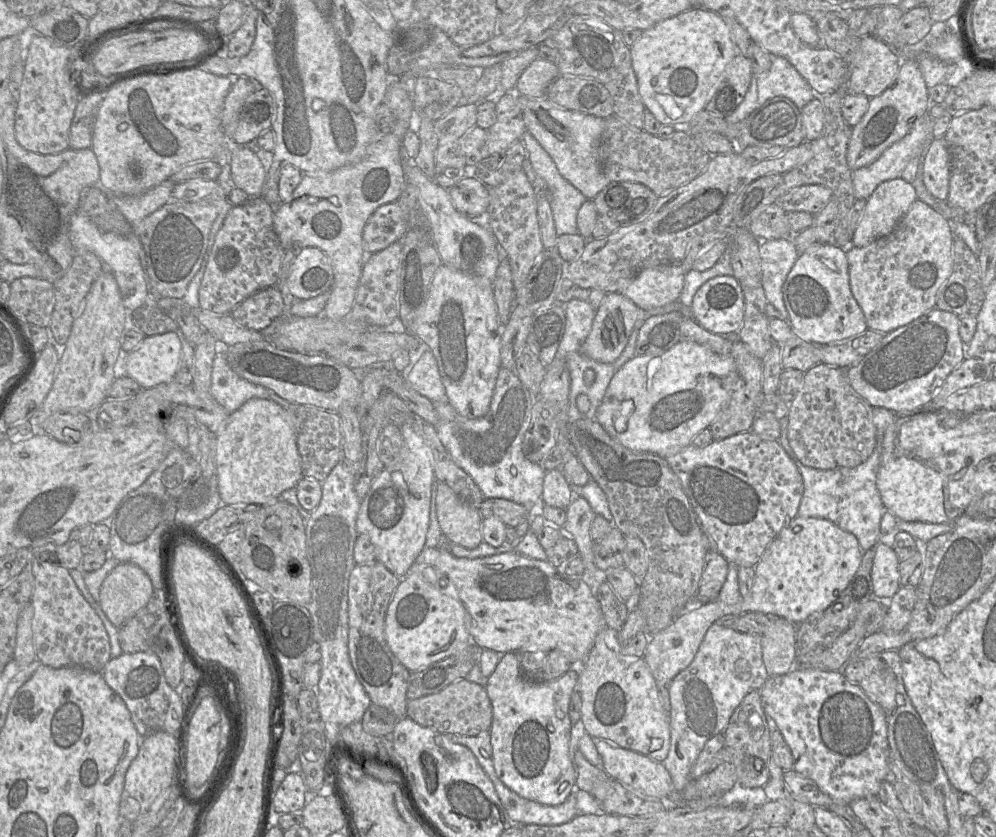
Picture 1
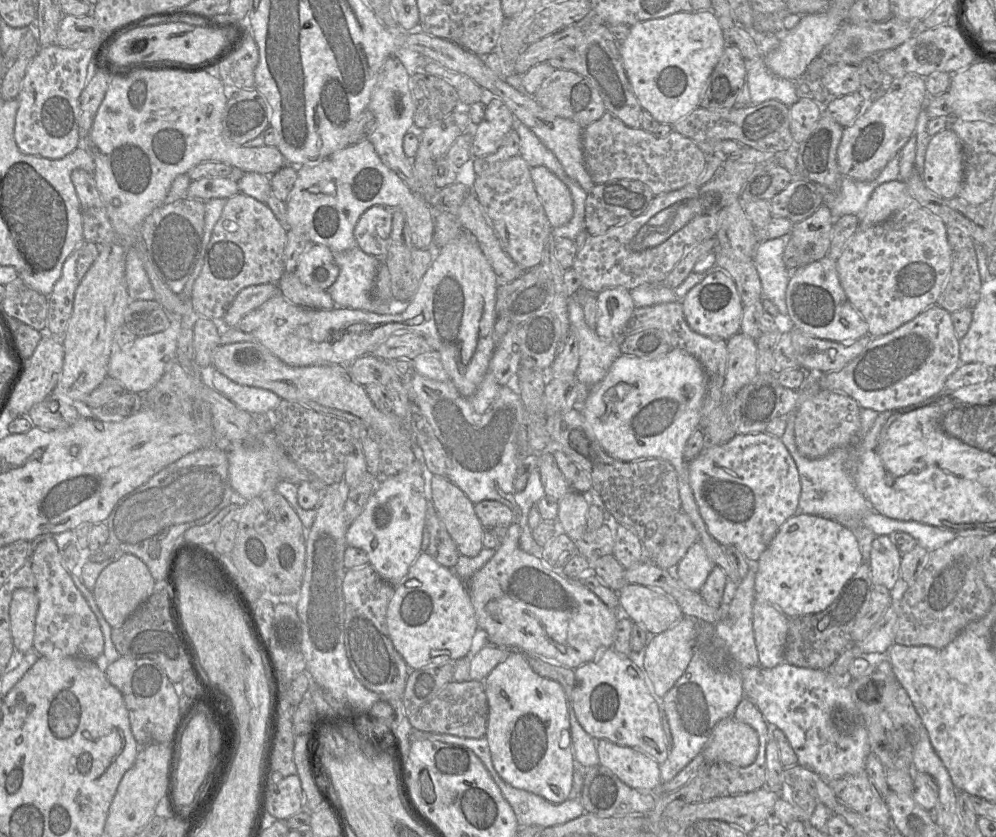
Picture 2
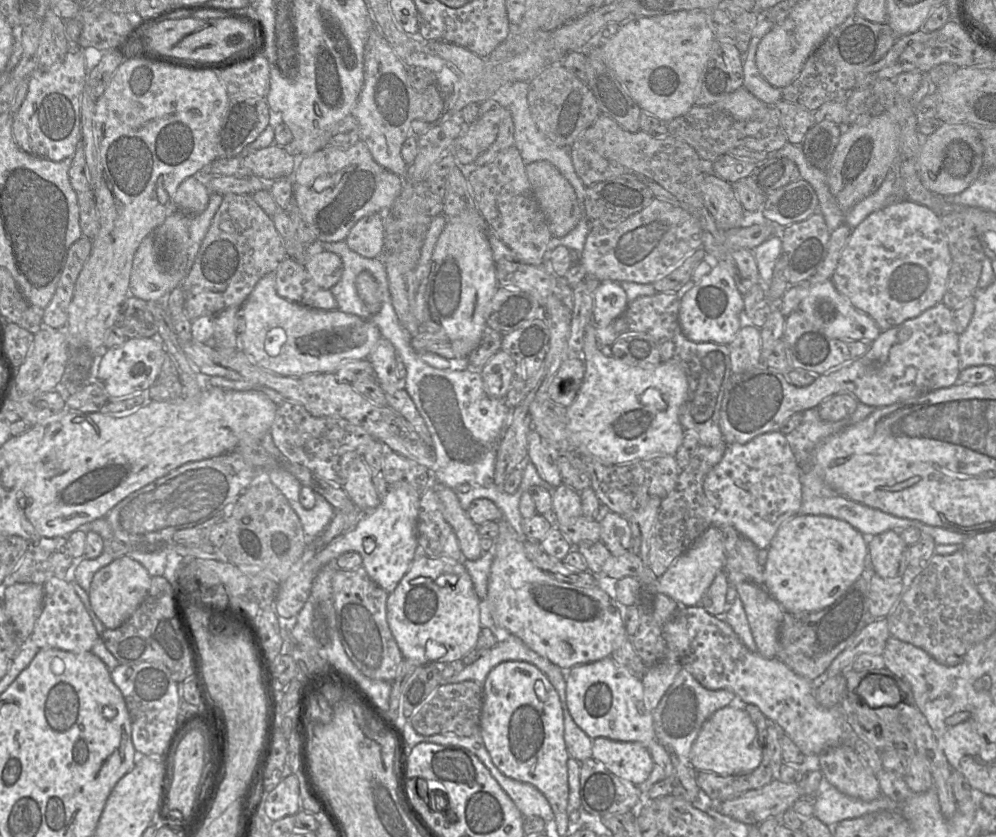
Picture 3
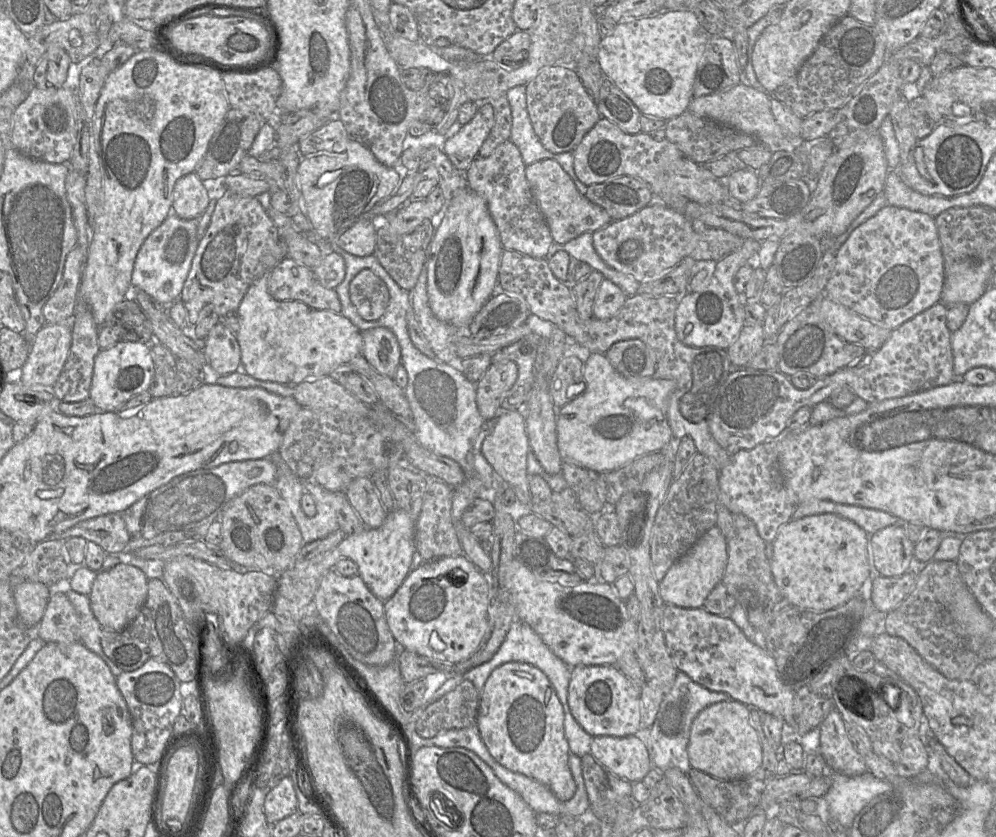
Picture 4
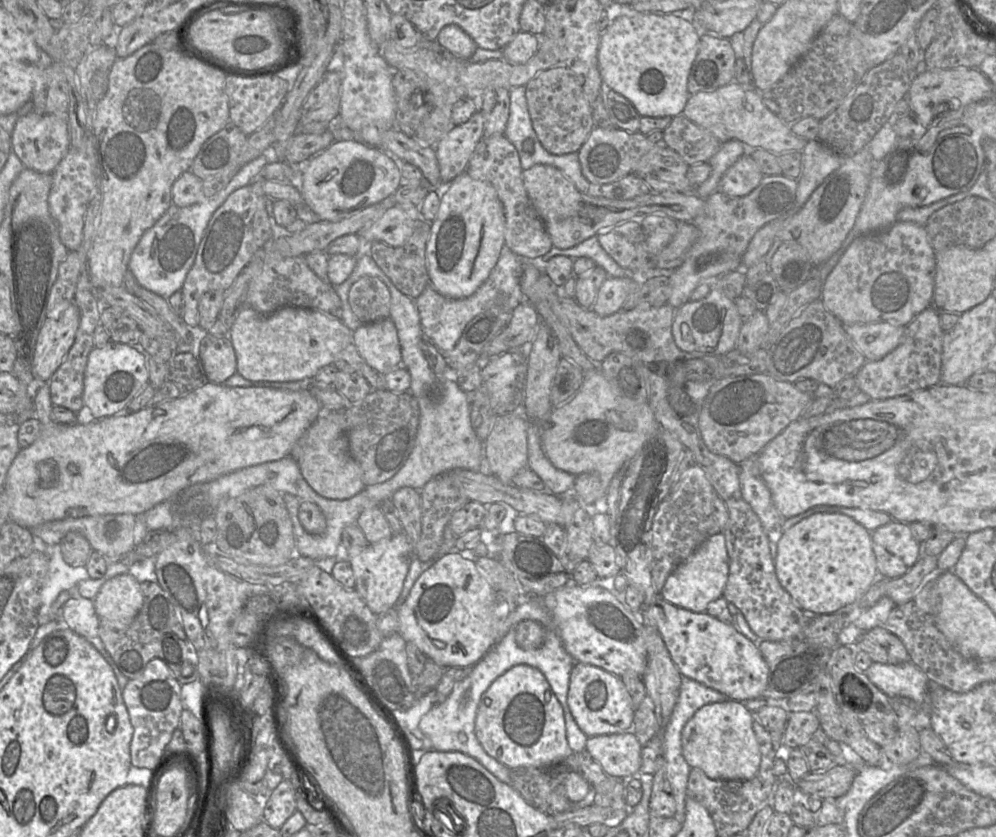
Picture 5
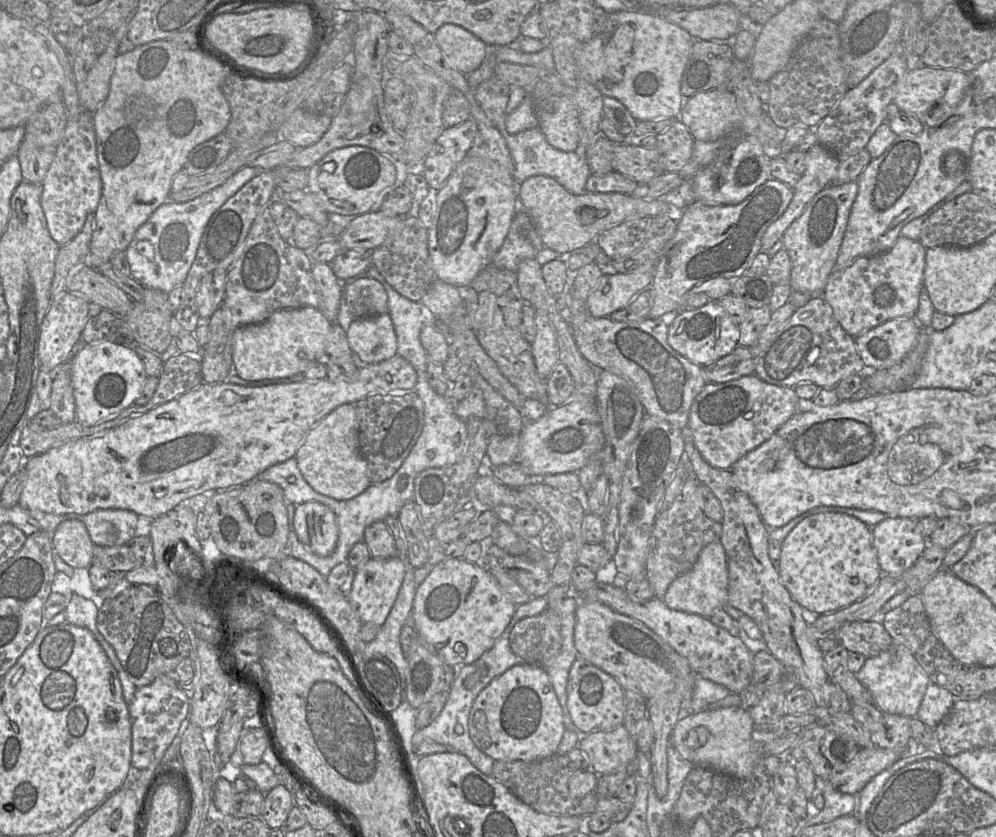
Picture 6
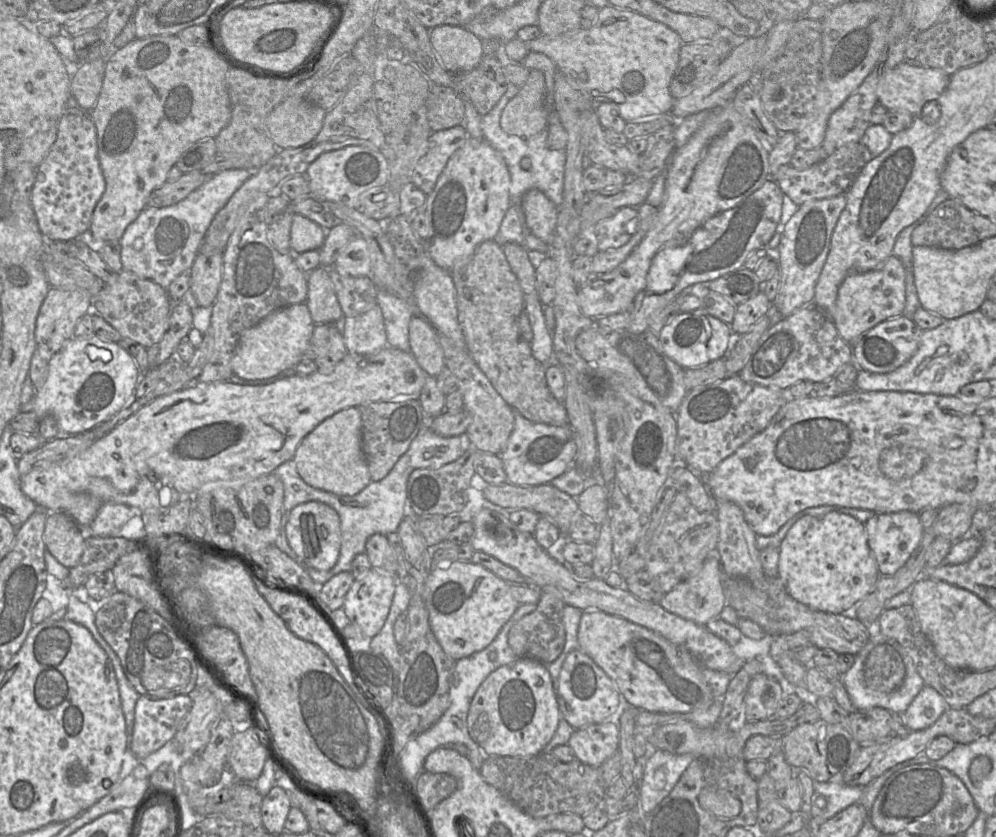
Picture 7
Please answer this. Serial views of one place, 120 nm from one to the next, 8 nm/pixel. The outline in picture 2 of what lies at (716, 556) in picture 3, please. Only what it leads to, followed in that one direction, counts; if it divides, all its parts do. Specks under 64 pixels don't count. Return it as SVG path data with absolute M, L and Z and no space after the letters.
M697 540L673 571L685 587L699 592L713 567L714 563L709 559L703 545Z

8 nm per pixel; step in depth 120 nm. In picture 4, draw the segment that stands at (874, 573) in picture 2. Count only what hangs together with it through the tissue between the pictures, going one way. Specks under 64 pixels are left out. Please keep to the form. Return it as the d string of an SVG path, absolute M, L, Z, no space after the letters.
M903 523L870 535L872 562L884 577L899 577L915 566L914 546Z

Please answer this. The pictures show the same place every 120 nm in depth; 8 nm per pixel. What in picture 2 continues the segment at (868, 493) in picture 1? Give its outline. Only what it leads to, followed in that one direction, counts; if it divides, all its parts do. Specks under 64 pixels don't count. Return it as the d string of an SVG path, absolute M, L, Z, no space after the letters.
M861 409L860 430L856 441L849 446L835 449L826 456L818 459L809 459L799 453L794 437L795 413L790 413L785 416L787 426L781 437L781 441L787 447L795 461L800 475L801 494L798 512L835 520L851 530L858 541L862 562L868 564L870 562L872 542L876 535L862 524L862 517L873 510L871 509L870 503L857 489L854 482L854 473L856 459L858 457L857 444L872 428L878 414L878 412L872 409Z

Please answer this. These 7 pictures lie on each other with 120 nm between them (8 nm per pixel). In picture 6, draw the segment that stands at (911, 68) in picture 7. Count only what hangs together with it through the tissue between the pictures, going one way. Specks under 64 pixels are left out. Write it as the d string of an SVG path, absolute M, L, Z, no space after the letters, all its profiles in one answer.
M925 66L921 69L908 70L899 84L893 103L898 106L899 110L913 114L922 124L926 124L928 116L934 119L935 124L941 124L953 114L953 109L961 102L970 86L969 73Z

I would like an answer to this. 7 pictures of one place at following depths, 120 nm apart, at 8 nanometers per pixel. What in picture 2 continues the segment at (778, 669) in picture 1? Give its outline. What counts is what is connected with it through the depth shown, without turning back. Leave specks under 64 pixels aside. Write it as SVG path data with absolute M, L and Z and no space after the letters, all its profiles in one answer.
M755 599L753 631L759 666L770 669L785 661L789 619L777 606Z

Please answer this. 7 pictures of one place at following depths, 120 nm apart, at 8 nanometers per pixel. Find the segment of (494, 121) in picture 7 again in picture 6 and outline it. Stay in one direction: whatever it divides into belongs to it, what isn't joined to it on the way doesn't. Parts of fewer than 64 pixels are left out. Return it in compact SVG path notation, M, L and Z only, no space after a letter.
M520 86L510 87L510 96L505 112L494 125L506 140L511 153L515 168L513 173L515 184L520 185L525 179L535 175L545 175L554 178L568 192L574 195L586 193L586 183L592 173L586 162L585 155L579 155L575 151L565 152L552 147L539 127L527 129L516 134L511 134L507 131L507 116L521 104L527 96L528 90Z

